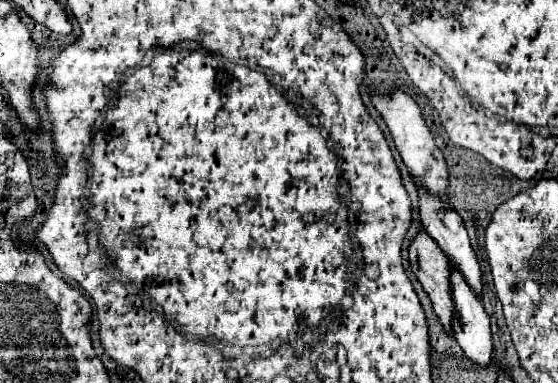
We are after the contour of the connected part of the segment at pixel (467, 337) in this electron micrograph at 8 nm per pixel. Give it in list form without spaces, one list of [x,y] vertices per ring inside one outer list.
[[[452,270],[452,294],[456,302],[456,314],[452,322],[456,342],[460,342],[460,348],[464,354],[468,354],[468,358],[472,358],[472,362],[490,366],[494,358],[490,318],[456,270]]]

